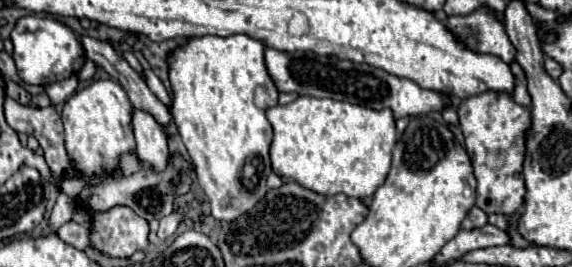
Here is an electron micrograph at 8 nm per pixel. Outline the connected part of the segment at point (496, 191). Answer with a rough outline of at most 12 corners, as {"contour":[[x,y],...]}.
{"contour":[[511,95],[461,101],[465,147],[485,213],[525,195],[527,107]]}

